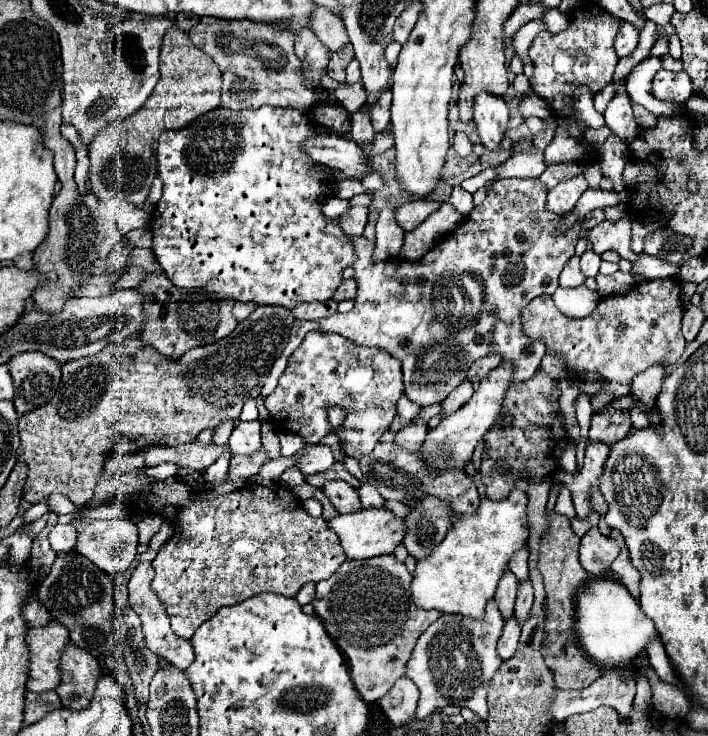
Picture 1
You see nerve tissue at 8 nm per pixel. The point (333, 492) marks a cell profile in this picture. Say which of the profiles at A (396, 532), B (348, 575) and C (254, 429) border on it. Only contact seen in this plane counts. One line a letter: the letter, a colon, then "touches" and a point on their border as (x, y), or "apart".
A: touches (350, 512)
B: apart
C: apart

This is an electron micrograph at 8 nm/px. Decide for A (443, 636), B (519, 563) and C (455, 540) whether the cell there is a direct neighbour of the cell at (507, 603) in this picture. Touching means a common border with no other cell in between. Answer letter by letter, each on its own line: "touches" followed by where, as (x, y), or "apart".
A: touches (498, 607)
B: touches (513, 573)
C: touches (498, 581)

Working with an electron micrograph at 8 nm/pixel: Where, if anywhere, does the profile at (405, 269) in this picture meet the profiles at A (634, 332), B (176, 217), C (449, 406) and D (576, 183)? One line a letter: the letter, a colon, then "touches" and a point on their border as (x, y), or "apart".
A: touches (521, 326)
B: touches (352, 250)
C: touches (453, 390)
D: touches (545, 206)

